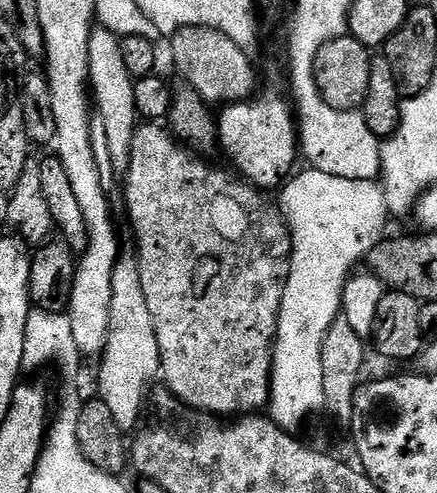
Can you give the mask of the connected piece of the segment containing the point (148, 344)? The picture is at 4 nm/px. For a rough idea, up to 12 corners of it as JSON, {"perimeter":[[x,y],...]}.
{"perimeter":[[121,252],[99,400],[122,431],[141,424],[161,376],[140,263]]}

